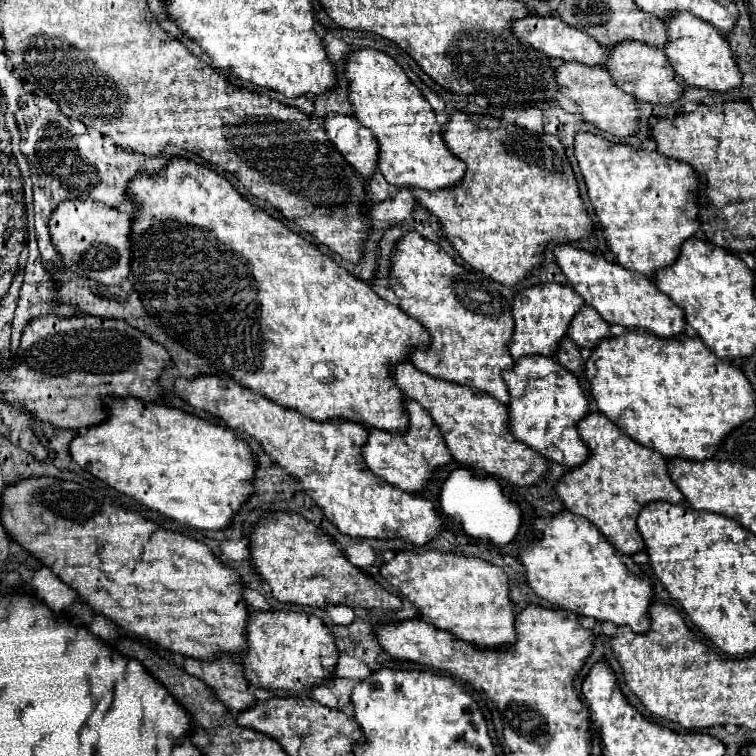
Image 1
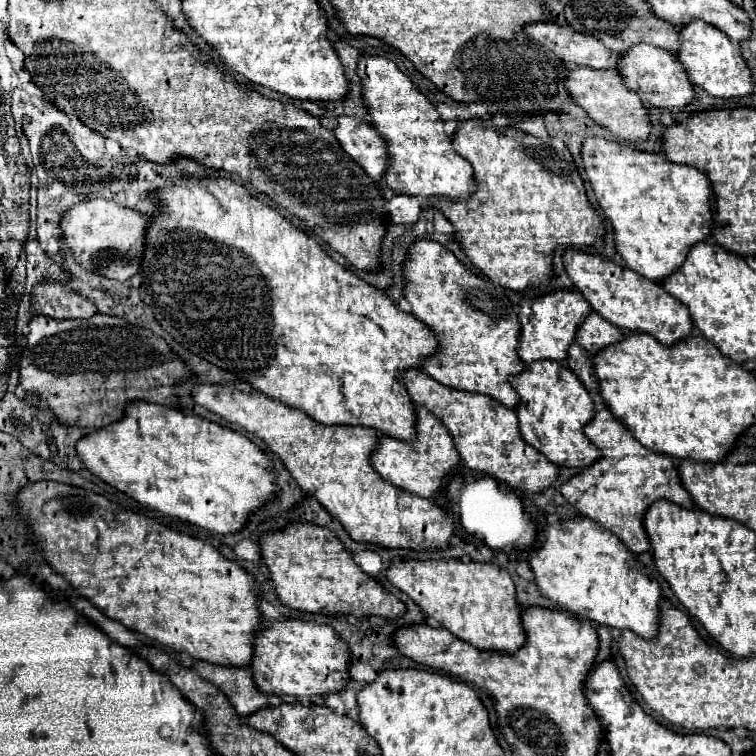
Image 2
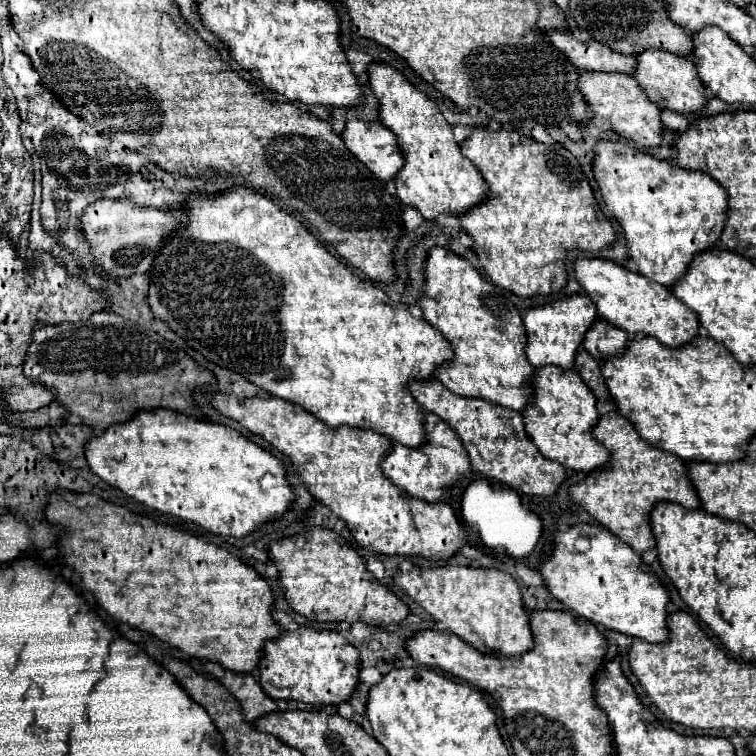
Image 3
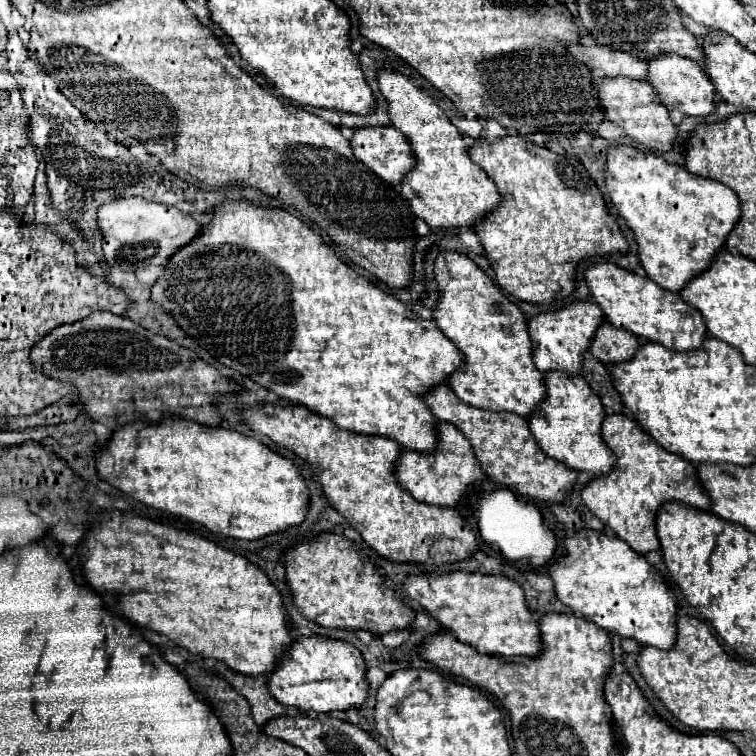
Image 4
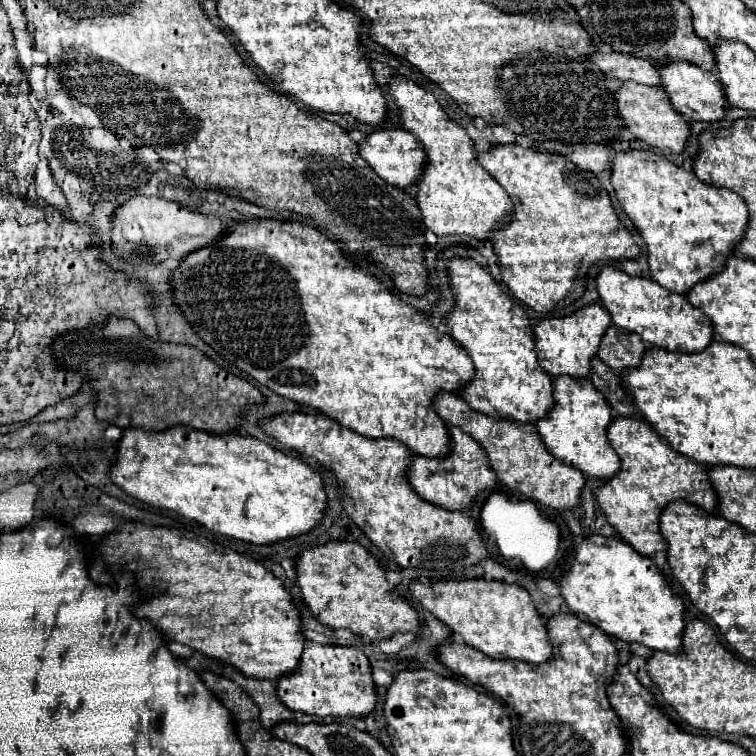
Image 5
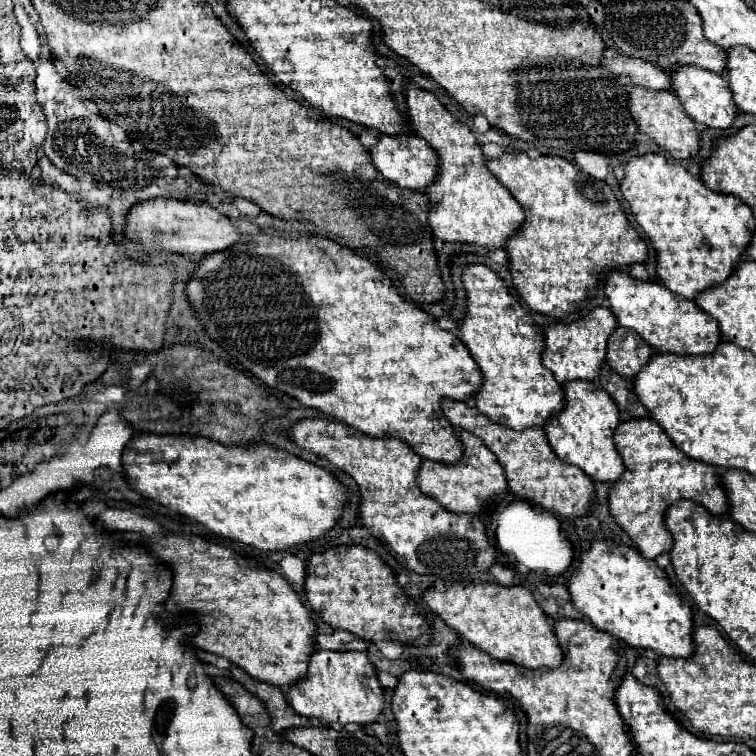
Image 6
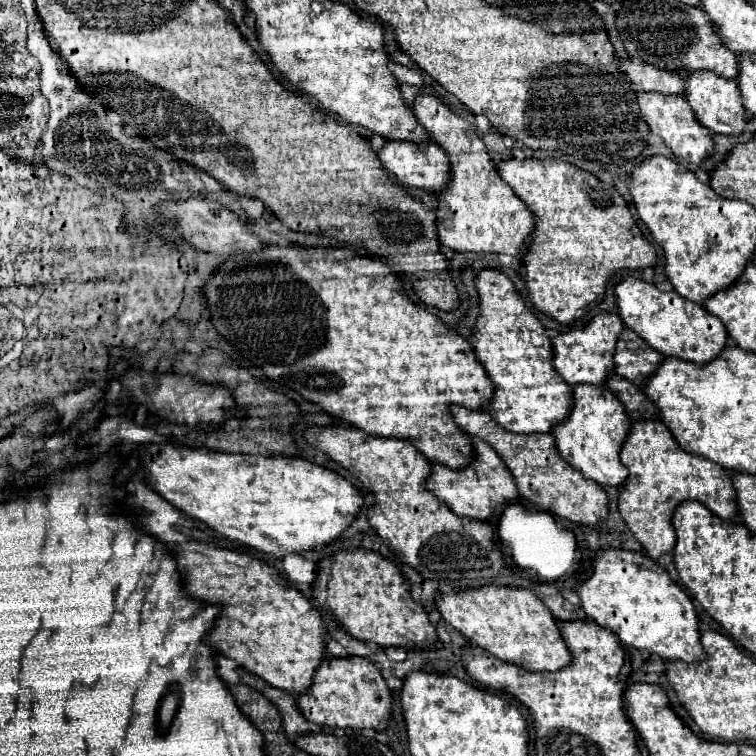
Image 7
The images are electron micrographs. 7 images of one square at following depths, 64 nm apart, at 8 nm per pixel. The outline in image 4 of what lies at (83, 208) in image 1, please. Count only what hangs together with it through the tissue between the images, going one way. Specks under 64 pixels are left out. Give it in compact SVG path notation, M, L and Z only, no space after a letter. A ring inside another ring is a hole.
M128 198L128 200L114 200L114 202L106 202L98 208L96 214L96 222L98 222L98 230L102 234L102 252L104 258L108 262L110 268L120 268L122 272L136 272L136 270L144 270L150 266L160 266L164 264L180 246L188 244L200 230L200 224L196 226L196 220L172 206L164 206L158 202L148 202L142 198Z

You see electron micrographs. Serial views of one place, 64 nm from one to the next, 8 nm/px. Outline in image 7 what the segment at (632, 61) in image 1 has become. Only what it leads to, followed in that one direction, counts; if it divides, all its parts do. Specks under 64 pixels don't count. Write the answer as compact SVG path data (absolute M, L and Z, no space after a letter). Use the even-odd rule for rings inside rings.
M694 70L684 78L684 82L686 82L684 98L690 104L690 108L694 110L696 118L702 126L706 126L708 130L712 130L716 134L740 134L744 130L744 122L748 116L742 106L734 80L726 80L708 70Z

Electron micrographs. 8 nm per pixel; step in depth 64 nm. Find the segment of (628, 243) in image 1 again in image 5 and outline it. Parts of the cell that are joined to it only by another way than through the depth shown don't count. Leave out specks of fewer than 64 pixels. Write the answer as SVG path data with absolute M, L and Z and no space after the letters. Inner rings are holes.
M630 150L618 152L612 160L612 178L610 178L616 200L626 216L634 222L636 230L646 242L650 276L660 286L672 290L674 294L686 294L694 284L710 278L712 274L722 270L724 260L732 254L736 242L744 236L748 208L744 200L732 190L720 186L706 186L706 182L698 180L694 172L684 170L682 166L672 164L670 160L650 152L650 150Z

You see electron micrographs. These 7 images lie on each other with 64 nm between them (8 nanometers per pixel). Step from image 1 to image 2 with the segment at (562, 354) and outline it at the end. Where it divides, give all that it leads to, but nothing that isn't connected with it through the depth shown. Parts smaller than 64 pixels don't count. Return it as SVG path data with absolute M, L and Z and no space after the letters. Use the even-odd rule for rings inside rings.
M572 344L568 348L568 356L564 360L564 364L582 380L582 384L592 392L596 394L598 392L598 384L596 384L596 376L592 372L592 362L590 362L590 356L586 354L586 350L578 344Z

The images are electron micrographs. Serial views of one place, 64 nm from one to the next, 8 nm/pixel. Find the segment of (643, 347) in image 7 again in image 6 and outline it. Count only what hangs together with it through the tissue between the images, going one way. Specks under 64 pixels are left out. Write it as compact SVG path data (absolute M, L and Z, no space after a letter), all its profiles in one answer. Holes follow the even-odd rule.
M618 326L608 338L606 364L624 378L632 378L646 366L652 354L654 350L634 330Z

